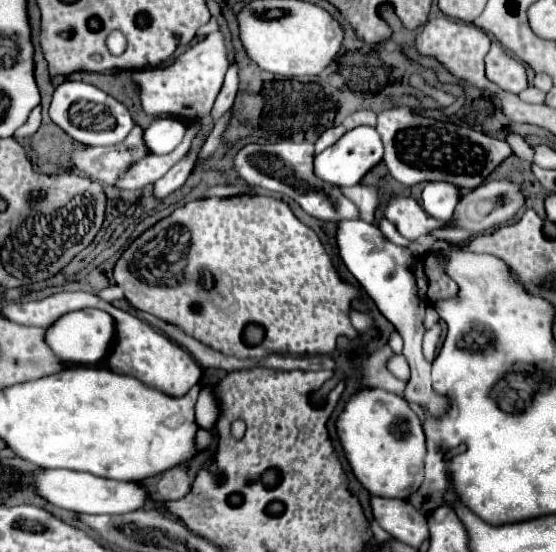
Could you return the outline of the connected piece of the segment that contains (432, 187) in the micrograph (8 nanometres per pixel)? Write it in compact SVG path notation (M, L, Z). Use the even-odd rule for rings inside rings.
M427 182L423 188L423 210L441 222L453 218L453 210L459 202L459 186L451 182Z

